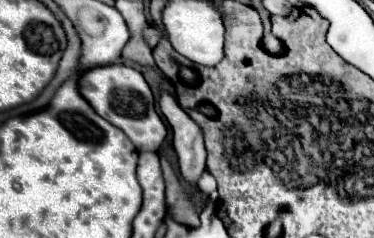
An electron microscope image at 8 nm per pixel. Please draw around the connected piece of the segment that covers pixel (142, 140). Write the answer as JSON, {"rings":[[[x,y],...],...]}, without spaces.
{"rings":[[[128,65],[92,69],[80,79],[80,93],[100,117],[124,131],[138,151],[156,151],[162,145],[166,137],[166,125],[158,117],[154,109],[152,91],[138,69],[132,69]]]}

